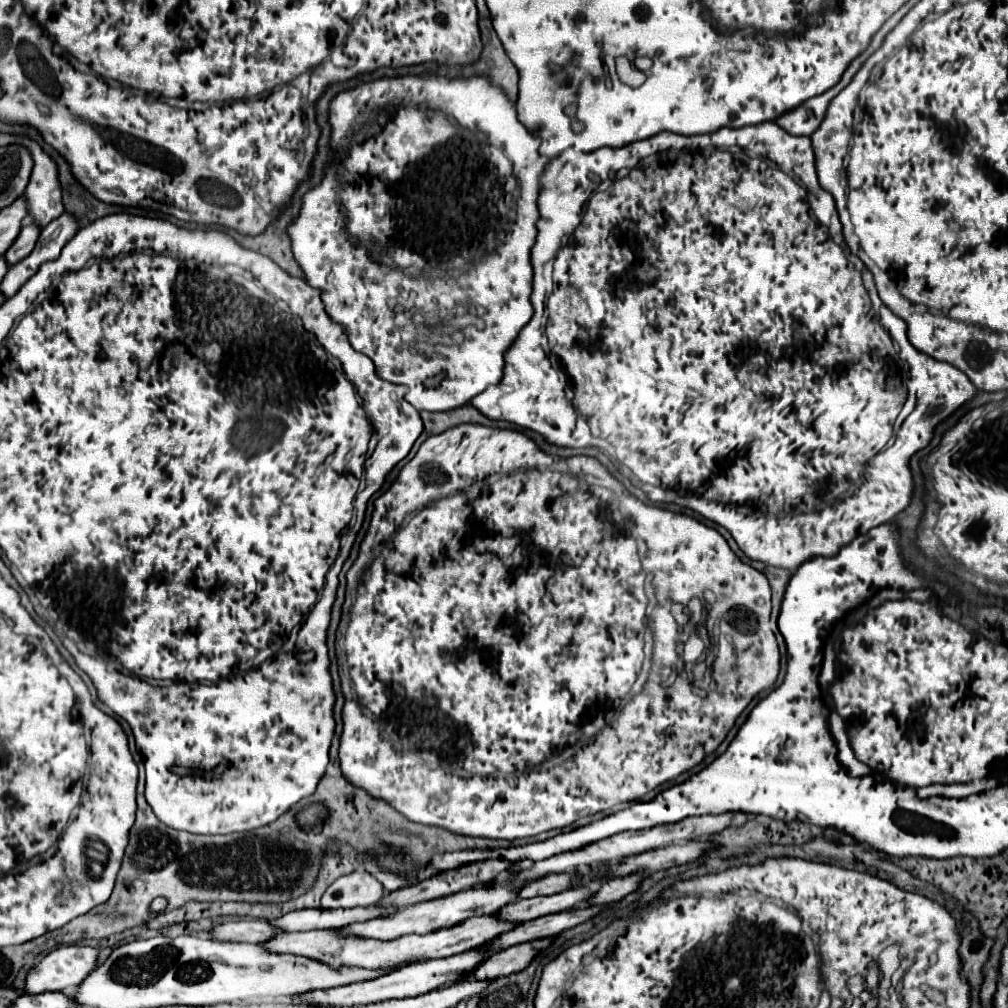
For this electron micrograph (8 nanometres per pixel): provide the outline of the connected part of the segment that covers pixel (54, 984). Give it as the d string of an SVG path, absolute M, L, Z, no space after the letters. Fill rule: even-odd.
M59 946L29 970L23 990L27 994L73 990L97 966L97 956L99 950L91 946Z

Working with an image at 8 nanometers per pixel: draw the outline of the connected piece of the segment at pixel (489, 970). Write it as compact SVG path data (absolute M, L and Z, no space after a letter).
M545 938L545 940L535 940L535 942L525 942L525 944L505 948L497 954L489 956L487 960L483 960L483 964L479 964L479 968L475 968L475 972L469 978L495 980L495 978L501 978L501 976L521 972L533 960L533 956L541 948L547 948L549 944L551 944L551 940Z

